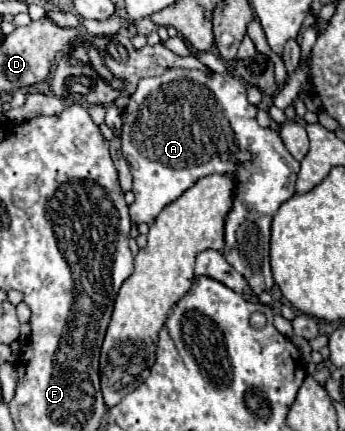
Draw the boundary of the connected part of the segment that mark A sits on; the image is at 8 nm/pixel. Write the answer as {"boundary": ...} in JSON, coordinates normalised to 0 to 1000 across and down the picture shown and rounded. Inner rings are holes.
{"boundary":[[[501,160],[478,165],[461,179],[403,188],[397,211],[380,220],[357,258],[351,295],[351,350],[374,378],[391,425],[391,476],[380,476],[374,485],[380,513],[391,517],[438,522],[478,476],[507,466],[530,448],[530,439],[548,439],[594,406],[641,401],[675,411],[675,480],[652,503],[646,592],[710,643],[733,684],[757,684],[762,675],[786,675],[791,666],[791,643],[780,624],[786,508],[814,480],[814,471],[855,452],[855,415],[867,401],[867,374],[843,364],[814,318],[791,299],[762,299],[745,285],[745,258],[751,248],[716,234],[710,193],[577,188],[571,165]]]}

